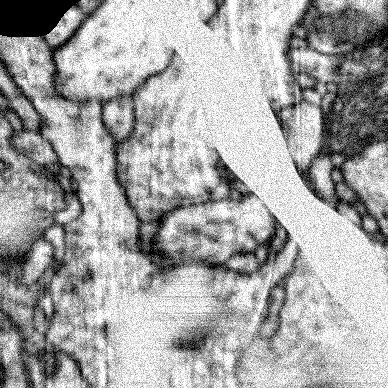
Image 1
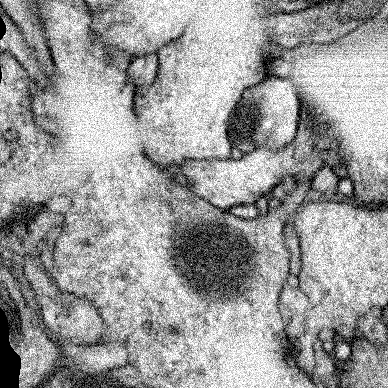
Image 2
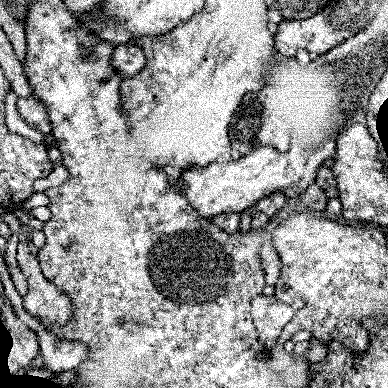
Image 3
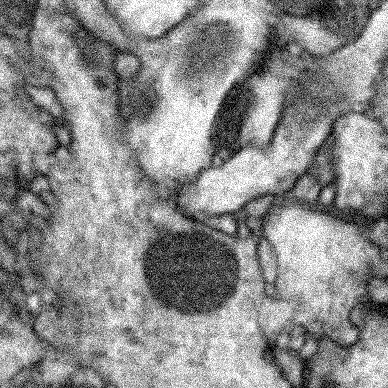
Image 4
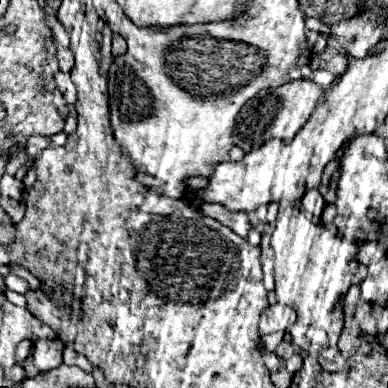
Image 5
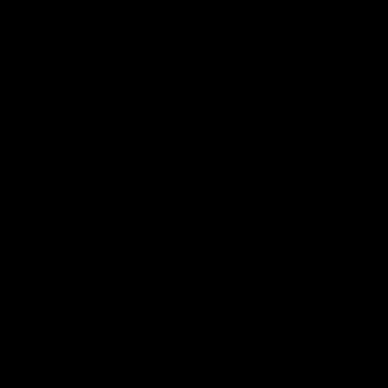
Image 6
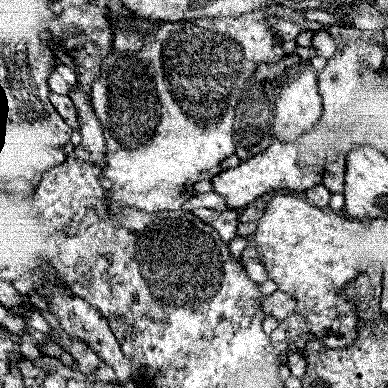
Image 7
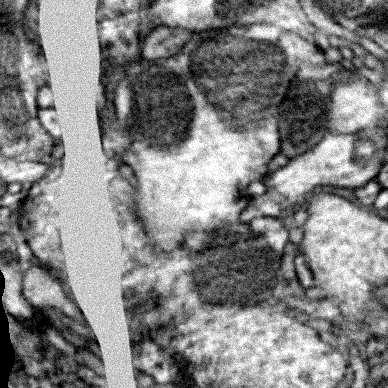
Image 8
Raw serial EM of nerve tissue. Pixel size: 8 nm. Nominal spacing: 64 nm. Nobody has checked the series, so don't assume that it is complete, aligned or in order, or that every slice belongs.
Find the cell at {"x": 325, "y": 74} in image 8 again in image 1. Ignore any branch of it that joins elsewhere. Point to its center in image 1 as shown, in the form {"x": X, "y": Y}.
{"x": 297, "y": 135}

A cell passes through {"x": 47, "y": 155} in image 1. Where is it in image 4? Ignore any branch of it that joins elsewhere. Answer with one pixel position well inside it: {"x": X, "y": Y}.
{"x": 43, "y": 97}

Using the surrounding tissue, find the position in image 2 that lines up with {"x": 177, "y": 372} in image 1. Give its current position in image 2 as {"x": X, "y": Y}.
{"x": 214, "y": 316}

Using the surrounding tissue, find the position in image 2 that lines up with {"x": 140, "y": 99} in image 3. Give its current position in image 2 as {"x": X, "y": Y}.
{"x": 148, "y": 103}

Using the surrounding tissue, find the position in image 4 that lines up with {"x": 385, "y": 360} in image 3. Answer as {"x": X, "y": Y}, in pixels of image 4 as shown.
{"x": 374, "y": 351}

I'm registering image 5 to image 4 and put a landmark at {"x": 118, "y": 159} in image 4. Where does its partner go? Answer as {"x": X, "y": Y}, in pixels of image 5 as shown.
{"x": 115, "y": 153}

